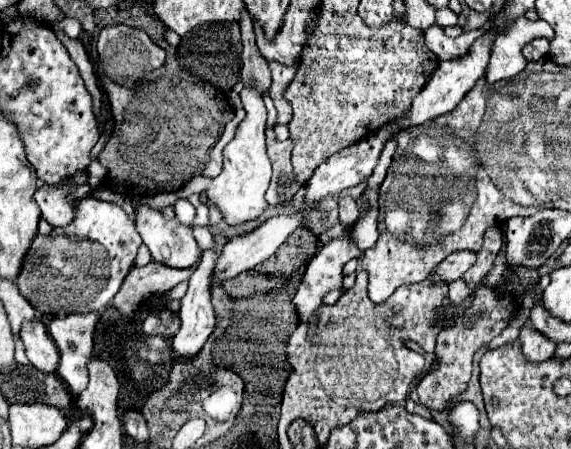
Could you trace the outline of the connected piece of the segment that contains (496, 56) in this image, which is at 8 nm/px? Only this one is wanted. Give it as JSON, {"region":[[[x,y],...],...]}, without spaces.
{"region":[[[520,16],[510,24],[506,24],[492,42],[490,64],[486,66],[486,74],[484,74],[488,84],[494,84],[498,80],[508,80],[518,72],[522,72],[526,66],[526,60],[522,58],[522,48],[530,40],[540,37],[548,40],[554,38],[554,30],[544,20],[532,22]]]}

